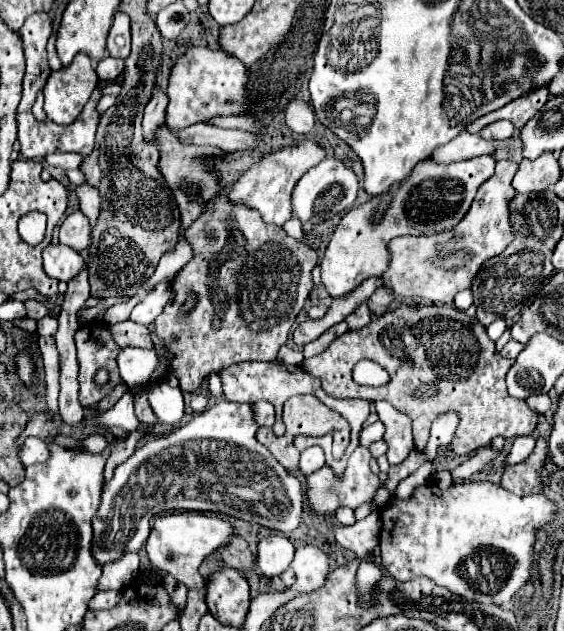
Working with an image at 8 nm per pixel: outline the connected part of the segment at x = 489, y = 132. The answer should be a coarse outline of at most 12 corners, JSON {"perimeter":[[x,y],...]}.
{"perimeter":[[495,121],[479,135],[487,141],[503,141],[513,135],[509,121]]}

